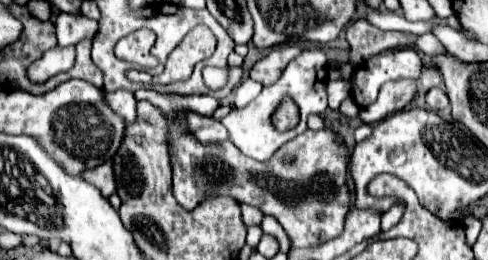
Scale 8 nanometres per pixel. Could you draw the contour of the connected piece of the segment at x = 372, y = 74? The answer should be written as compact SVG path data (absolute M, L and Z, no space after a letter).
M412 48L386 50L368 58L354 72L352 98L360 108L376 102L380 86L396 78L418 78L422 72L422 60Z

